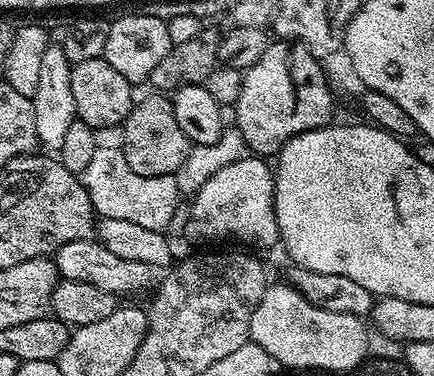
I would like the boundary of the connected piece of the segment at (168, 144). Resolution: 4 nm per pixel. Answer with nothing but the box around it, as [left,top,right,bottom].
[125,94,191,176]

